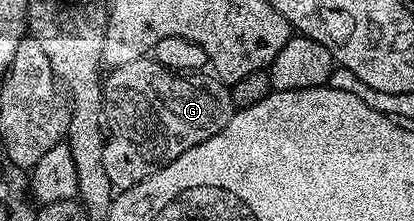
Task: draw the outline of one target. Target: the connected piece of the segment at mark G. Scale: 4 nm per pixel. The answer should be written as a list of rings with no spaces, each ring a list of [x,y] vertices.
[[[148,56],[123,63],[103,81],[103,167],[107,167],[107,179],[111,179],[117,191],[135,187],[135,183],[147,179],[156,169],[179,159],[183,151],[191,151],[191,147],[199,147],[199,143],[211,139],[211,135],[219,135],[235,112],[229,86],[215,75],[208,72],[176,73],[153,60],[152,56]]]

